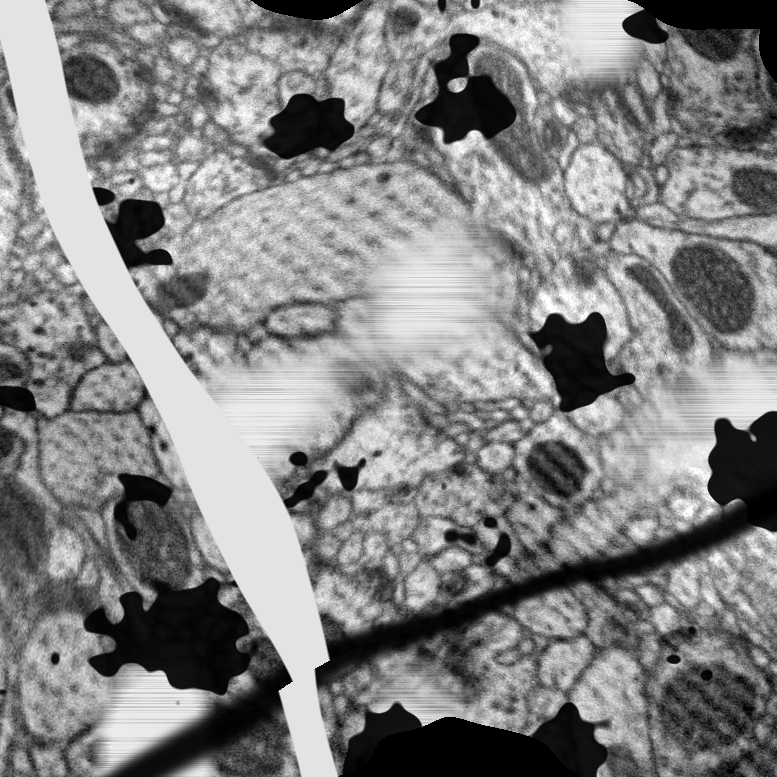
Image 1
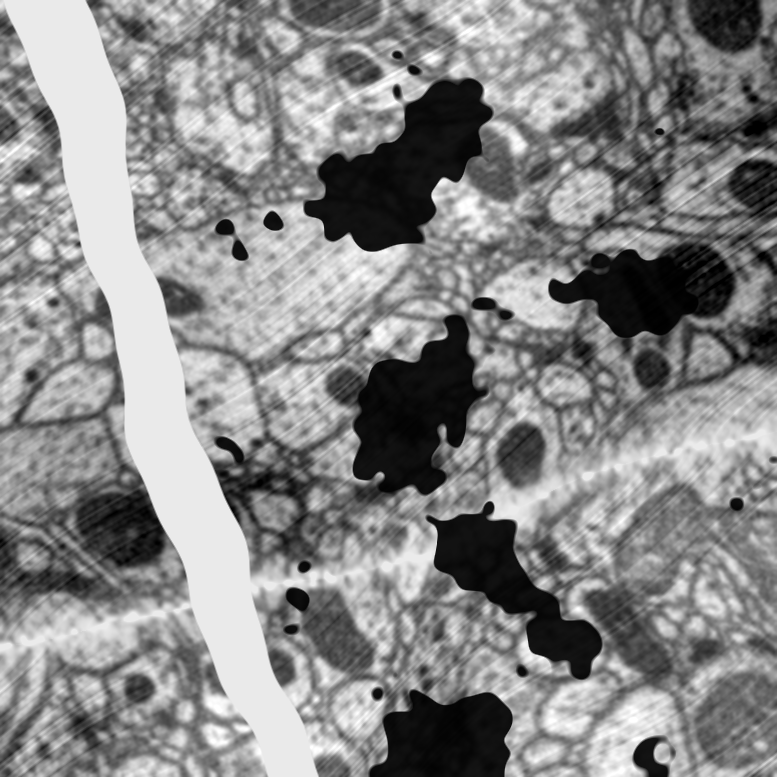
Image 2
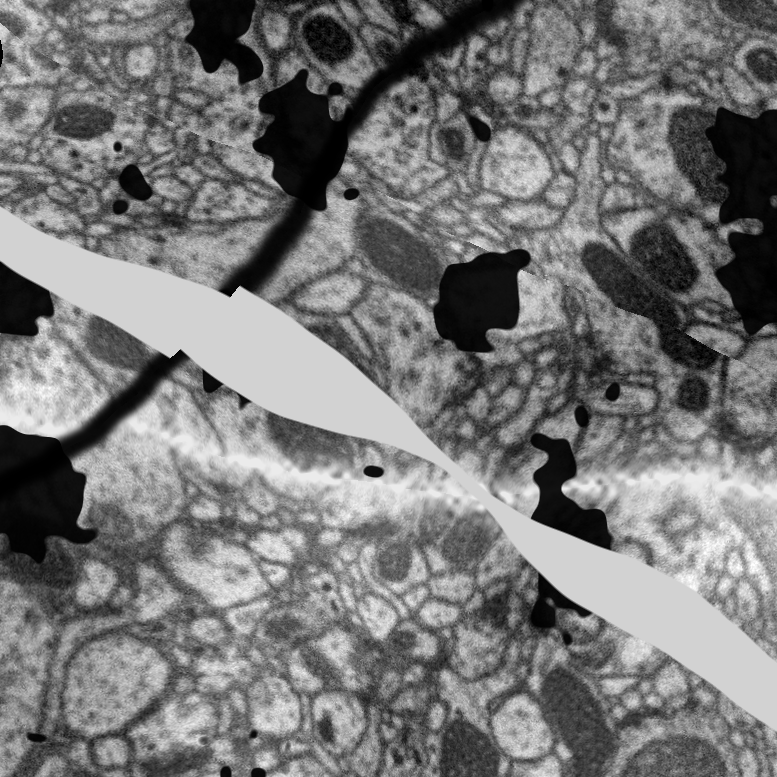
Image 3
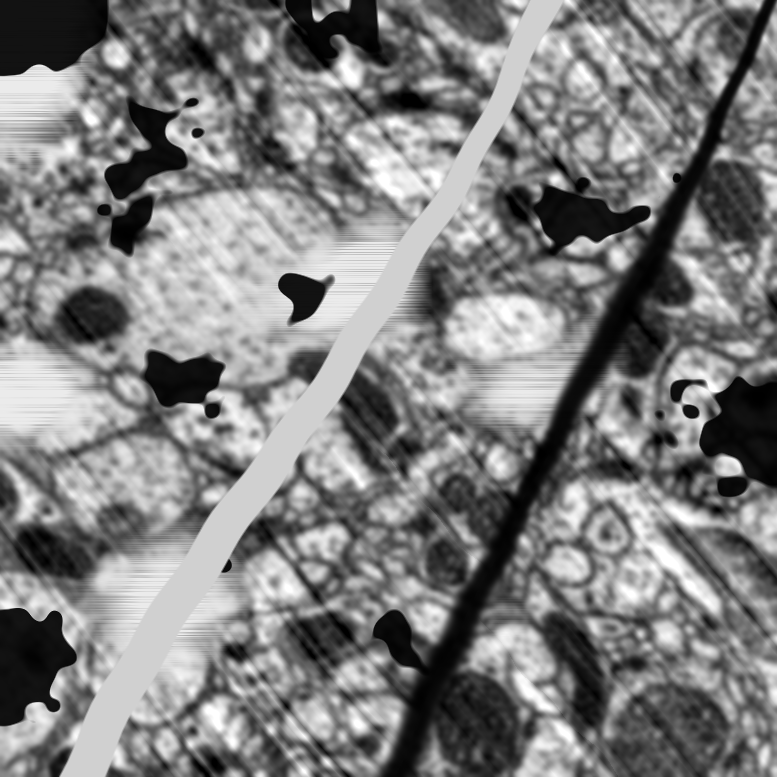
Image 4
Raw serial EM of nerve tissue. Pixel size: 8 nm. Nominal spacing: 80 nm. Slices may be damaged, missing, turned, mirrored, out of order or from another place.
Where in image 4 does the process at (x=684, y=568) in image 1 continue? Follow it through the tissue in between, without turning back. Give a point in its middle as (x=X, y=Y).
(x=666, y=634)

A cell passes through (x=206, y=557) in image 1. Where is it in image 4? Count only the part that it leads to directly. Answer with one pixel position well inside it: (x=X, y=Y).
(x=327, y=543)

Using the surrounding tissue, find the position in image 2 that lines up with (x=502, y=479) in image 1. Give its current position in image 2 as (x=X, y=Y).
(x=470, y=478)

